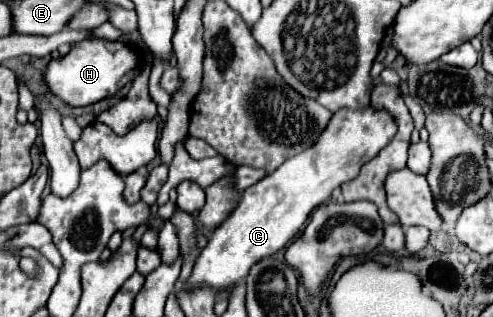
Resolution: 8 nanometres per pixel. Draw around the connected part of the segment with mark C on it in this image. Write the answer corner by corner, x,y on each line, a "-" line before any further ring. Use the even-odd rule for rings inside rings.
372,105
336,111
328,127
320,133
320,139
316,139
308,151
286,159
286,163
282,163
274,173
244,191
238,207
212,233
208,245
202,249
186,287
208,283
216,293
220,293
244,279
256,261
284,249
300,231
312,209
328,201
336,187
352,181
360,173
360,167
372,161
380,149
392,141
396,129
398,125
394,117

